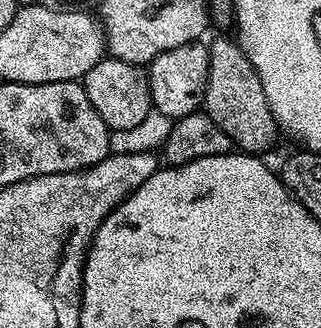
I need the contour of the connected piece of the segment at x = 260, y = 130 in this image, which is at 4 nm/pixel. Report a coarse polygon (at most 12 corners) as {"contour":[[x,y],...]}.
{"contour":[[235,37],[208,46],[202,110],[237,151],[276,142],[262,80]]}

